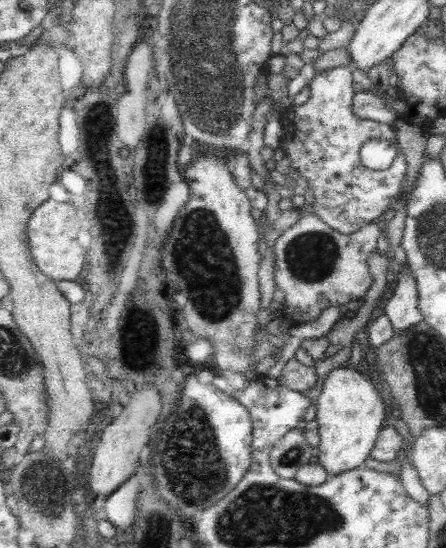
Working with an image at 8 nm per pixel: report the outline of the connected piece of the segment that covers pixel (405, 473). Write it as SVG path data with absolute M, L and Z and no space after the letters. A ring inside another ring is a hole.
M404 441L402 442L402 448L398 450L395 459L400 461L400 475L402 485L408 492L408 495L415 499L419 504L428 507L429 505L429 493L424 489L423 483L420 481L418 471L413 466L410 460L410 453L413 453L414 442Z

